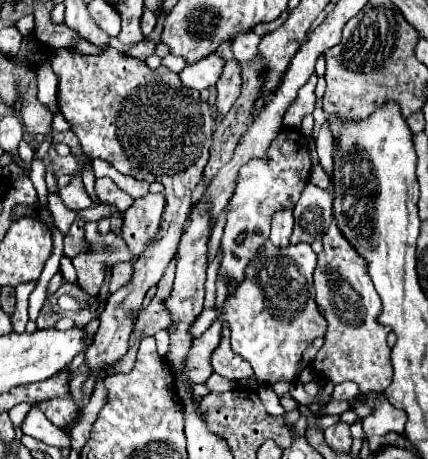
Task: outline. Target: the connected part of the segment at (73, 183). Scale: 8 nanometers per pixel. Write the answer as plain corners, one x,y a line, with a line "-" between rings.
75,171
71,175
71,181
69,181
67,187
59,189
59,197
61,197
61,201
65,203
67,209
87,209
87,207
91,207
91,197
85,191
85,185
83,185
79,171

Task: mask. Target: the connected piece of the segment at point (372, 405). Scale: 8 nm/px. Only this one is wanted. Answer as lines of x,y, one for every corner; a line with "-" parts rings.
379,391
379,393
361,393
363,397
363,405
367,405
371,409
371,413
363,419
363,431
365,435
387,435
389,431
397,431
397,433
403,433
405,431
405,423
407,423
407,413
393,407
385,393

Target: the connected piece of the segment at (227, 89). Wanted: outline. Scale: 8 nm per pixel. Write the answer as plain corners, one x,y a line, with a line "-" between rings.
235,59
227,61
219,81
217,81
217,101
215,101
215,113
219,117
227,115
227,111
233,107
235,99
239,97
241,89
241,75
239,75
239,63

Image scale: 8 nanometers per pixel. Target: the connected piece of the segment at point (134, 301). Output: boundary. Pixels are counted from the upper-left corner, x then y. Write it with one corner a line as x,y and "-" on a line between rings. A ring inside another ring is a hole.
63,47
51,55
51,67
59,79
59,85
57,85
59,109
65,117
65,121
69,121
75,135
79,137
85,153
91,159
99,157
99,159
109,161
117,171
121,171
125,175
133,175
133,177
149,181
149,183
153,183
153,181
163,183
165,197
167,197
165,199
167,205
165,205
163,219
161,219
161,229
159,229
153,245
149,245
149,249
133,263
135,275
133,275
131,283
127,283
125,287
121,287
117,293
113,293
107,299
107,305
101,313
101,327
99,327
91,347
87,349
85,359
87,359
93,375
99,375
103,365
109,365
109,363
117,361
121,355
125,355
127,341
129,341
129,335
133,329
133,317
141,311
141,303
143,303
147,289
157,285
157,281
161,279
161,273
165,273
165,265
169,265
169,261
177,253
177,245
179,245
179,239
183,235
183,227
187,225
187,215
193,205
193,191
199,185
201,175
203,175
203,167
209,159
209,147
211,147
211,135
213,135
213,115
211,115
209,103
203,103
199,99
199,91
193,91
193,89
187,89
185,85
181,85
179,77
175,73
171,73
167,67
161,65
159,69
149,69
145,61
139,61
133,57
123,57
113,47
109,47
101,55
81,55
81,53
75,53
75,51

